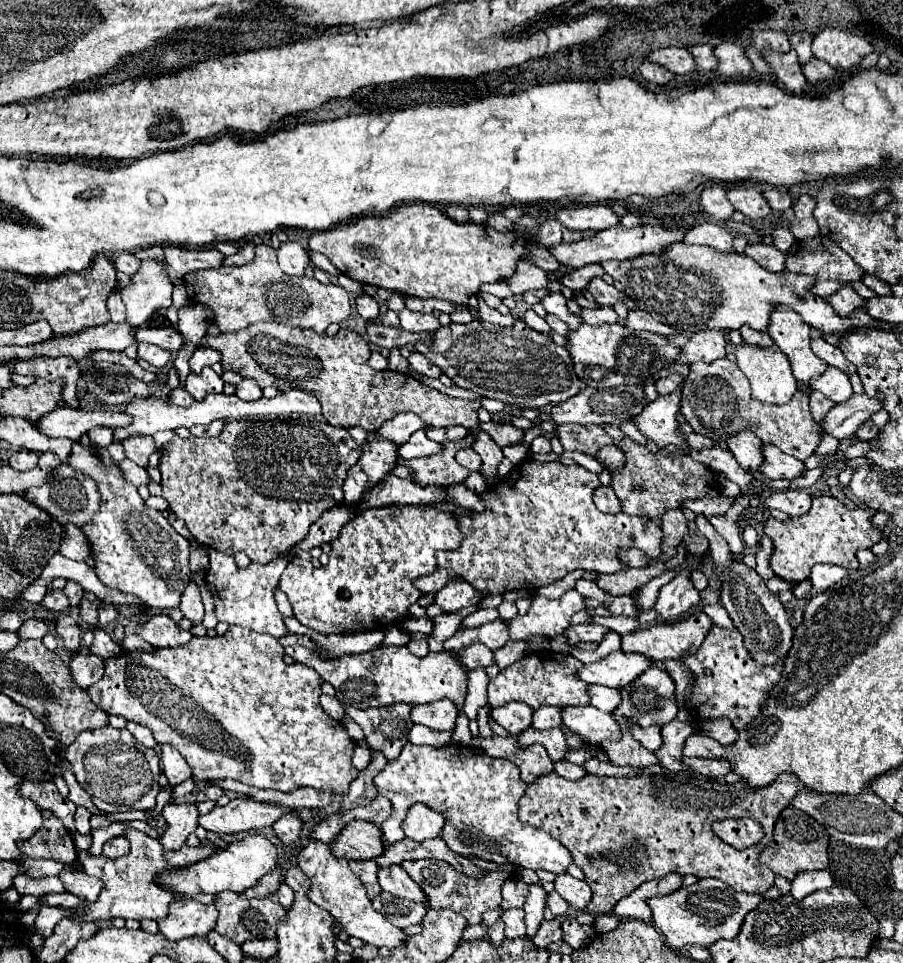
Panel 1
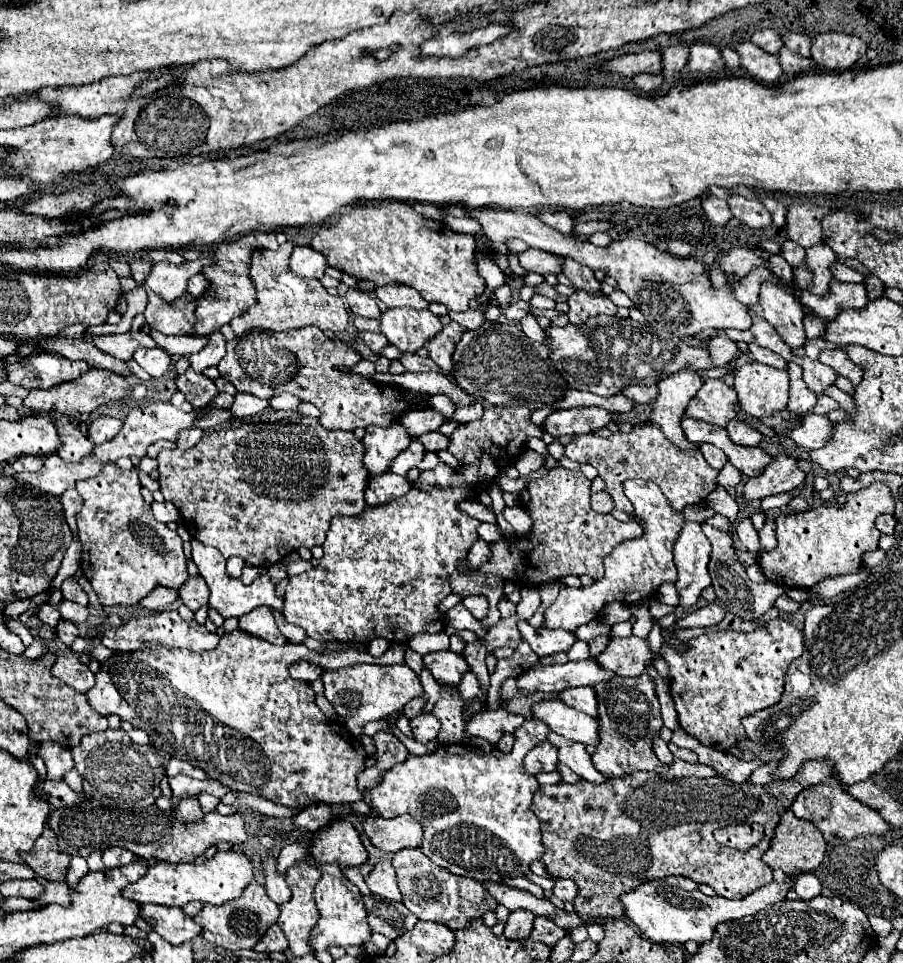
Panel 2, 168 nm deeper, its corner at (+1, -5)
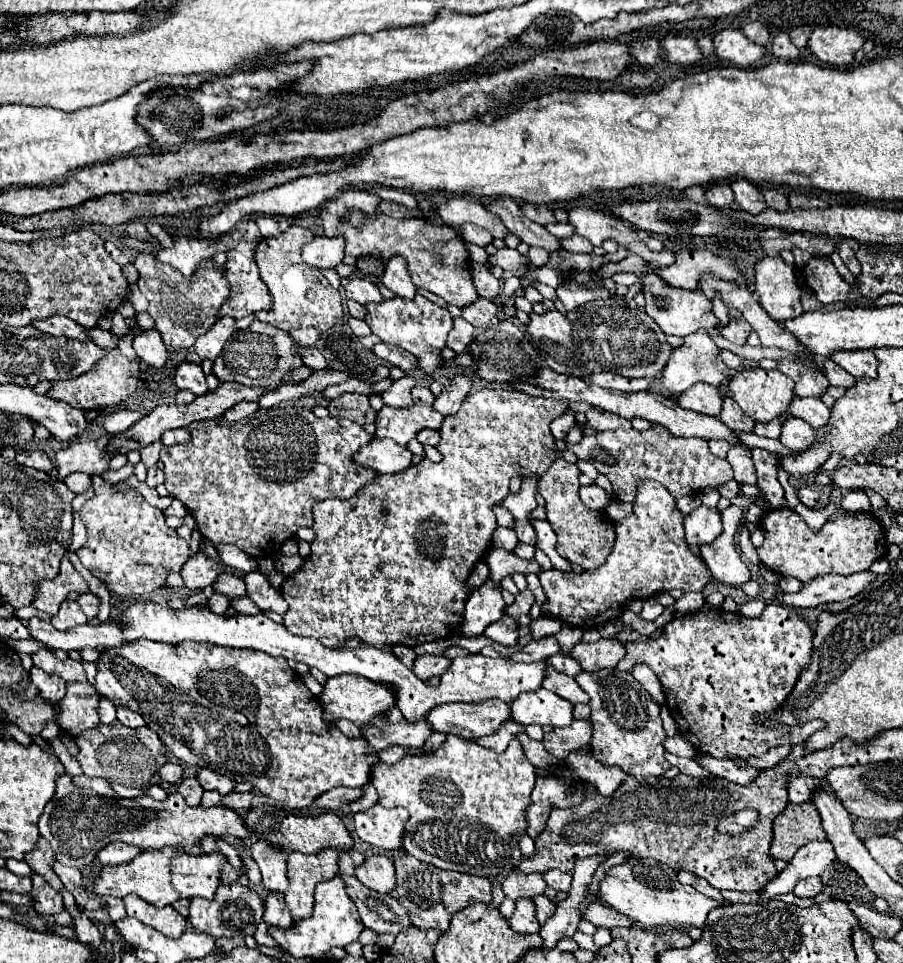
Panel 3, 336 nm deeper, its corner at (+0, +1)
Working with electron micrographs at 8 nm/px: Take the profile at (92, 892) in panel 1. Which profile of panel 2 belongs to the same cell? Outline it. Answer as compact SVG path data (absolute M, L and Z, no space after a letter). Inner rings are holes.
M46 883L44 893L34 901L38 907L46 907L50 903L58 903L62 907L70 905L70 895L72 889L66 883Z

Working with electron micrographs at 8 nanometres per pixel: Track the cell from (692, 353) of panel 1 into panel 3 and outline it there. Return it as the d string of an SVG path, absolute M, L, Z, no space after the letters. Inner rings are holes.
M745 319L731 321L727 327L721 329L721 335L723 335L727 341L735 343L735 345L745 345L749 333L751 333L751 329L749 329L749 323L747 323Z

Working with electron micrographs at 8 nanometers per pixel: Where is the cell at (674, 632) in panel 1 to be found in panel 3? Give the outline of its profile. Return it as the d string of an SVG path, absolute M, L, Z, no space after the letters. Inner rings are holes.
M599 639L595 643L581 641L573 647L571 657L577 657L585 671L617 667L621 657L625 657L625 643L619 639Z

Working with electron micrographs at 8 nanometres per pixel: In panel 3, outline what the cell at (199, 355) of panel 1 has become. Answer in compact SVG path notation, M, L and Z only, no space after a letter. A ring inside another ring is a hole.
M221 317L217 319L217 323L201 337L197 337L193 349L201 359L215 359L225 341L231 337L231 333L235 331L235 319L233 317Z

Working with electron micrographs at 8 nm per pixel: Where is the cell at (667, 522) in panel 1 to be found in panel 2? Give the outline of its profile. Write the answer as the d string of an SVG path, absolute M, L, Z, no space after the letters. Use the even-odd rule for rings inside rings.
M630 479L624 483L624 493L634 505L634 513L640 519L644 535L638 539L624 541L612 549L612 553L604 559L606 573L600 581L582 587L560 587L560 595L556 601L544 611L548 629L566 629L576 631L576 627L602 617L602 609L608 603L626 603L632 605L636 601L650 599L658 593L658 587L668 581L676 583L676 565L672 559L672 547L678 539L678 533L684 523L684 515L670 507L666 495L662 495L660 487L652 481Z

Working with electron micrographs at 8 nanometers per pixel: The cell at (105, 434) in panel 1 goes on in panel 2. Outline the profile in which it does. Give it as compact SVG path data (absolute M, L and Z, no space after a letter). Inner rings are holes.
M98 417L90 423L90 429L88 429L88 435L92 439L92 443L100 445L104 441L110 441L122 427L124 423L120 419L112 419L112 417Z

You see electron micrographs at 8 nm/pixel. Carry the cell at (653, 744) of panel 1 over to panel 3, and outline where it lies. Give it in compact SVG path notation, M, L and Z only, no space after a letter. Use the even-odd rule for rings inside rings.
M665 751L665 759L667 759L673 767L677 767L681 773L695 775L695 777L709 777L709 773L705 773L705 769L701 769L701 767L695 763L695 759L681 759L681 757L671 755L671 753L667 753L667 751Z

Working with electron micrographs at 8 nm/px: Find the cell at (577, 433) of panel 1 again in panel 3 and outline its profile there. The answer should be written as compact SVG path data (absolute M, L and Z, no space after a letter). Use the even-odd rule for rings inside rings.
M653 423L647 431L637 429L617 429L617 431L601 431L593 437L583 437L577 445L567 445L571 453L575 453L579 459L589 461L599 473L603 473L611 485L613 495L617 501L635 501L635 489L641 479L655 479L663 483L669 493L679 497L693 497L705 487L719 487L725 481L733 479L733 469L727 463L727 459L715 457L705 439L683 439L673 437L669 429L663 425Z

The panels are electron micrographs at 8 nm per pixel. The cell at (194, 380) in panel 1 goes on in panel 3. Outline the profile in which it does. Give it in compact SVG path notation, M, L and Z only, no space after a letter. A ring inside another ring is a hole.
M183 361L183 363L177 365L177 369L175 369L175 385L179 389L189 389L195 395L205 395L209 391L201 365L189 363L189 361Z

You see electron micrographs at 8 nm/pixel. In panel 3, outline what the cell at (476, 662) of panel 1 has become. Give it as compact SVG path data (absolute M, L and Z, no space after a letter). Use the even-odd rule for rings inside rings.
M419 655L415 665L413 665L413 673L417 677L421 677L421 681L425 679L431 679L431 677L437 677L437 675L443 675L445 669L449 669L451 665L451 659L445 657L445 655Z

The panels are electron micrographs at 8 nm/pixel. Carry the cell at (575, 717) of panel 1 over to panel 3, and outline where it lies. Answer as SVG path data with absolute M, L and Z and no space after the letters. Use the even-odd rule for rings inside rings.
M547 689L521 693L521 697L511 703L511 713L513 721L523 725L537 723L551 727L567 727L573 723L573 703L561 699Z

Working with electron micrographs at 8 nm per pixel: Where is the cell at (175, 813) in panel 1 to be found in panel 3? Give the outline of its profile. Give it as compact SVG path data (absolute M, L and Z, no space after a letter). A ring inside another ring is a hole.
M189 777L189 779L183 779L179 783L179 793L185 797L187 805L191 807L199 807L201 805L201 795L203 795L203 787L195 781L195 777Z

